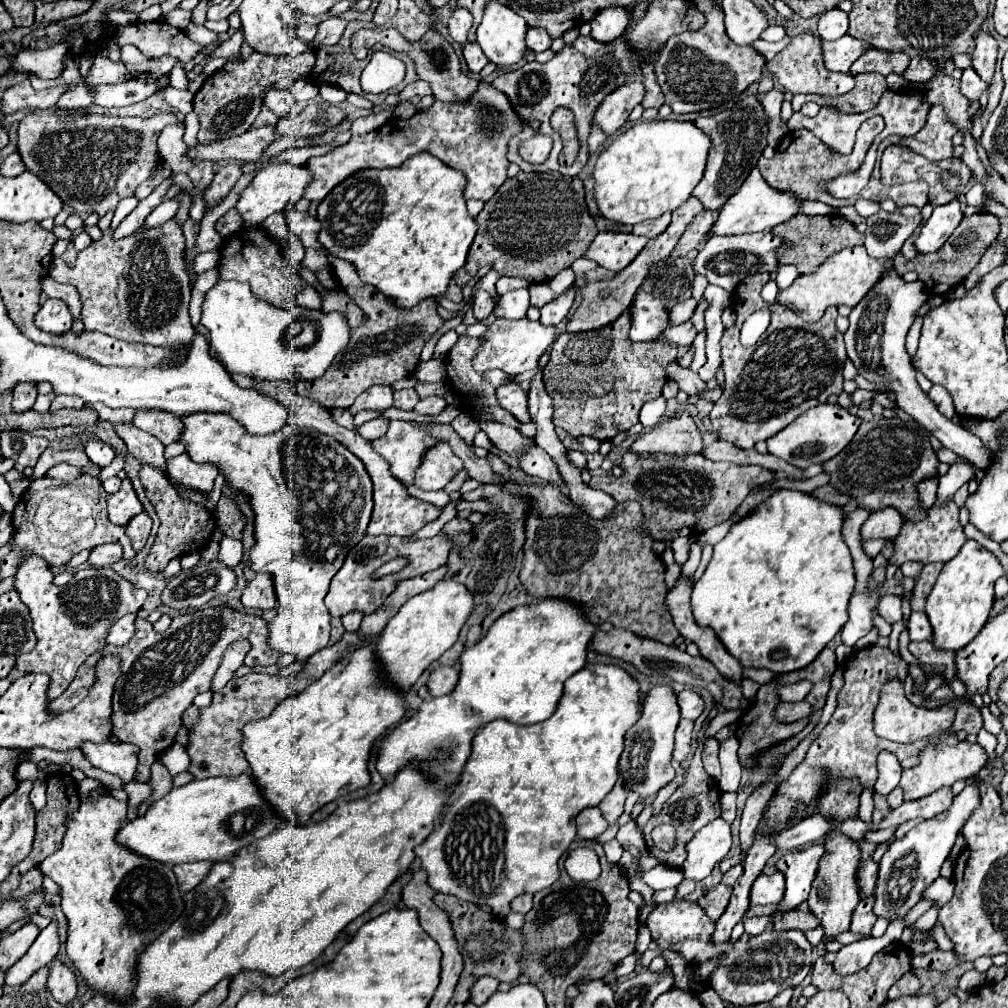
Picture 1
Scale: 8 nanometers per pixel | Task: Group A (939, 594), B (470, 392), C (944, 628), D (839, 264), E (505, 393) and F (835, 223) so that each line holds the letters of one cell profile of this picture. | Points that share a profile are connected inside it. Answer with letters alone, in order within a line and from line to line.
A C
B
D
E
F

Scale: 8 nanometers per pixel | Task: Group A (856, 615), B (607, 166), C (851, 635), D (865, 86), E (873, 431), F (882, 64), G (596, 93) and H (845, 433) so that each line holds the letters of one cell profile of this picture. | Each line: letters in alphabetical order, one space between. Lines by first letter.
A C
B
D
E
F
G
H

